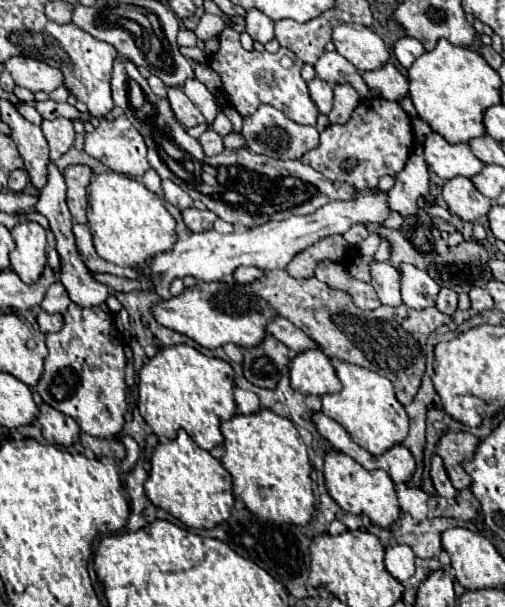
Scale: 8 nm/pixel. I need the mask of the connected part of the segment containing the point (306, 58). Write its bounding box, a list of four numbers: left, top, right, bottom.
[275,19,331,65]

